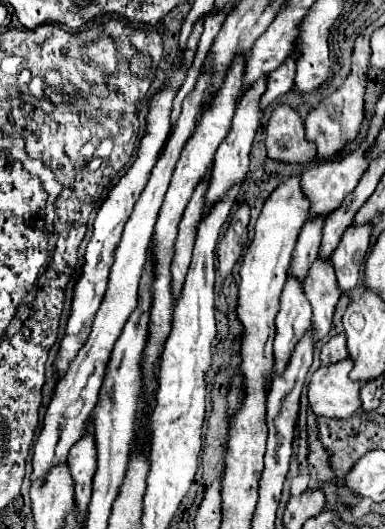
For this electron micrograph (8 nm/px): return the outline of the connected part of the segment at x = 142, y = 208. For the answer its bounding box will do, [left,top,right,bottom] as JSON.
[31,71,211,481]

